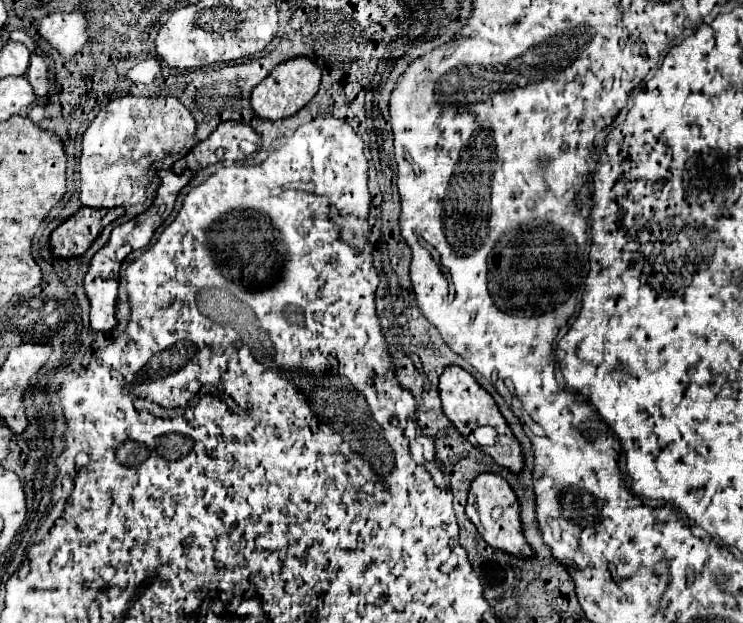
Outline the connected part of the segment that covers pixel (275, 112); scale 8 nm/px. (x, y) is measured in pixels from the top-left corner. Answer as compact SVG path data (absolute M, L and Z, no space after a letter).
M305 56L291 58L289 62L279 66L277 72L269 74L263 82L259 82L253 88L251 98L249 98L251 108L259 118L267 118L267 120L279 120L279 118L293 116L317 94L319 80L321 80L321 68L317 66L315 60L305 58Z

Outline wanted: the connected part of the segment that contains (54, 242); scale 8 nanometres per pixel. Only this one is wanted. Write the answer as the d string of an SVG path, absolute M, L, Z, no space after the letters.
M83 206L79 212L69 216L63 224L59 224L51 236L49 246L53 256L81 256L91 242L97 238L97 234L103 230L101 212L95 208Z

